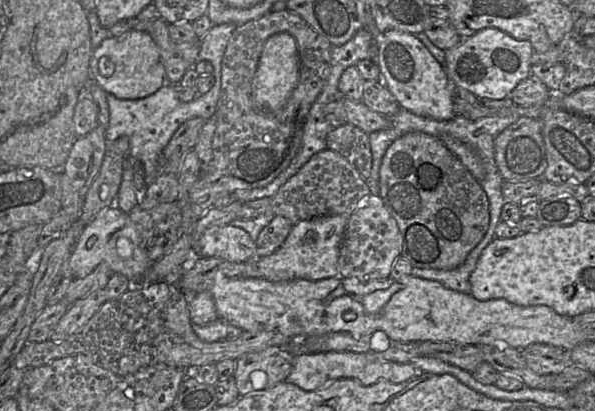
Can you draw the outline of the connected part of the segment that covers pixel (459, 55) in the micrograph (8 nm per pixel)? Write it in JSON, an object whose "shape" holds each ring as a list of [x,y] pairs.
{"shape":[[[483,28],[445,51],[444,69],[450,81],[480,100],[502,100],[530,76],[533,53],[529,41],[514,39],[497,28]]]}

